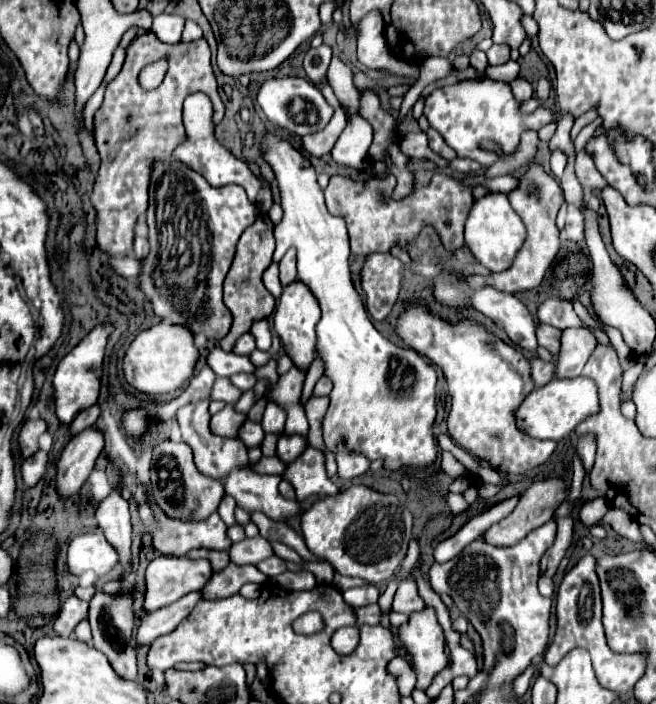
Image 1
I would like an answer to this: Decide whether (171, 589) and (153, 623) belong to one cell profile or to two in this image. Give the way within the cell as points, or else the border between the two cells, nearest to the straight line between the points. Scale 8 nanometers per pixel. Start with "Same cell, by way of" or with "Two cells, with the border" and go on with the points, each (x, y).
Two cells, with the border (146, 614), (176, 603), (187, 593), (202, 590)

